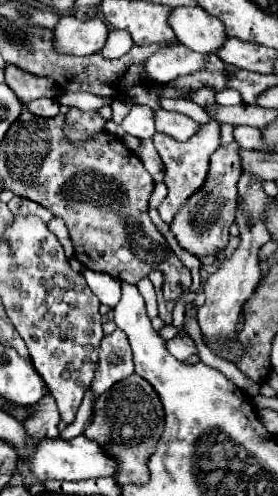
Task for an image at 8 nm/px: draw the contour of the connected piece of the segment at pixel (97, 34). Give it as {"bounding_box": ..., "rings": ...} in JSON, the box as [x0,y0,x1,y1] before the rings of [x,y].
{"bounding_box":[53,16,107,56],"rings":[[[63,16],[53,30],[53,46],[61,54],[87,56],[103,48],[107,40],[107,26],[99,18],[79,20],[75,16]]]}

